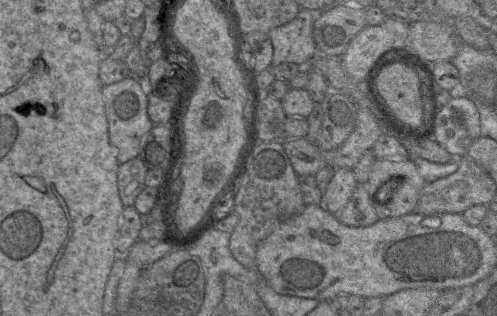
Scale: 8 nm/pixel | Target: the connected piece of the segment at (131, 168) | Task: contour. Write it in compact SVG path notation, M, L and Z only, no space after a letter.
M139 157L133 158L118 167L117 185L124 207L133 206L139 193L145 187L147 169Z

